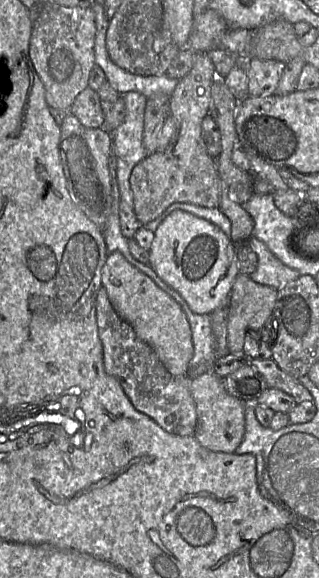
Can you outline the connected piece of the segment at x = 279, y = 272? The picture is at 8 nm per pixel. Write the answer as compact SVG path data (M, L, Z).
M252 236L249 240L251 248L257 254L258 266L249 277L256 283L280 289L288 282L297 279L300 273L277 259L268 247Z

